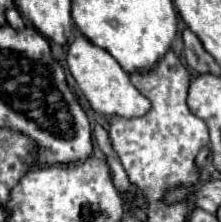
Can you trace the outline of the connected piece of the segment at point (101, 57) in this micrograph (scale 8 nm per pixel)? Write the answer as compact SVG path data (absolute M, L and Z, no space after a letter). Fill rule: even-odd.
M78 35L70 47L68 47L68 67L72 77L76 79L82 95L88 99L90 107L100 113L102 117L110 119L114 115L124 117L124 119L132 119L132 117L142 117L150 111L152 103L130 83L128 73L124 73L124 69L118 65L118 61L104 49L92 45L86 37Z

